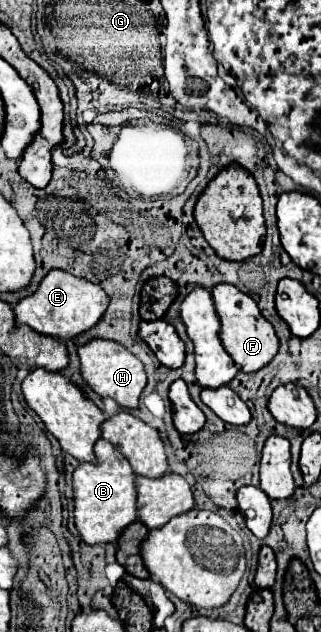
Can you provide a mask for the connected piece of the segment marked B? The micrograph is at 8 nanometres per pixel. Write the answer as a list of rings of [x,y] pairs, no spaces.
[[[99,439],[95,443],[95,463],[81,463],[75,471],[73,471],[73,503],[75,503],[75,527],[81,535],[81,539],[87,545],[95,545],[95,543],[115,543],[119,533],[131,523],[137,521],[137,509],[135,509],[135,473],[129,465],[129,461],[117,451],[117,447],[113,447],[111,443],[107,443],[105,439]]]

